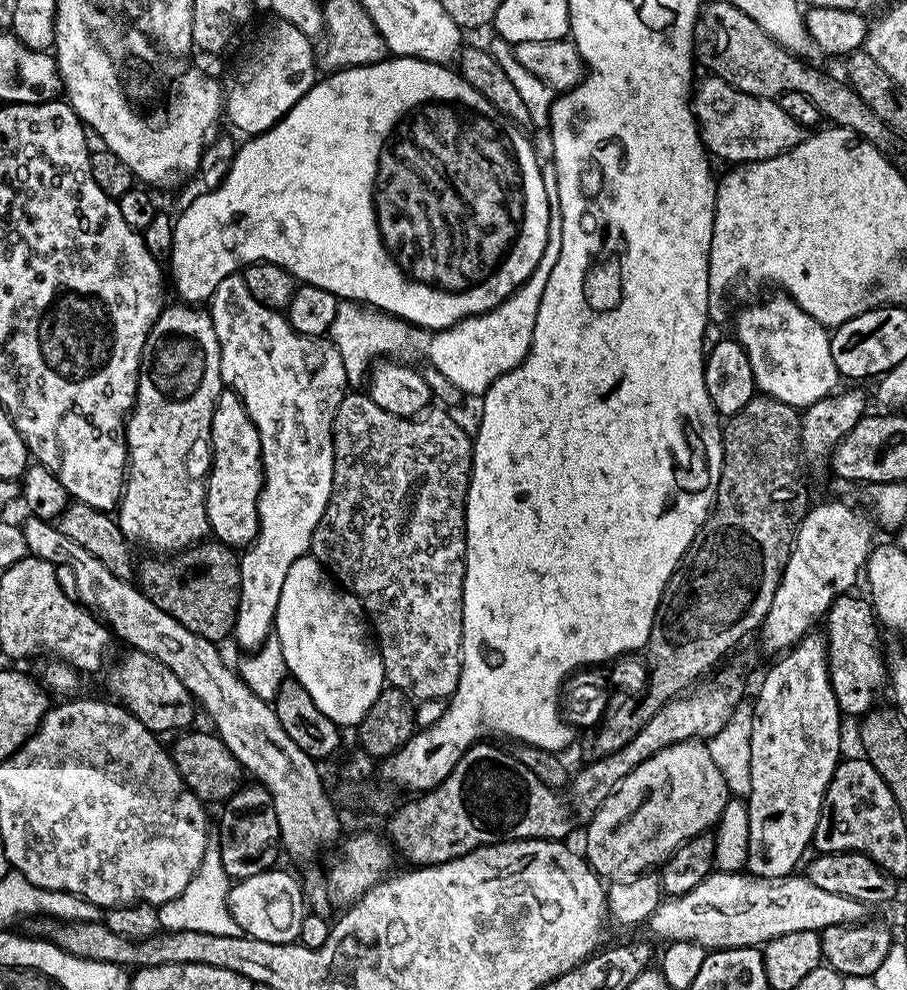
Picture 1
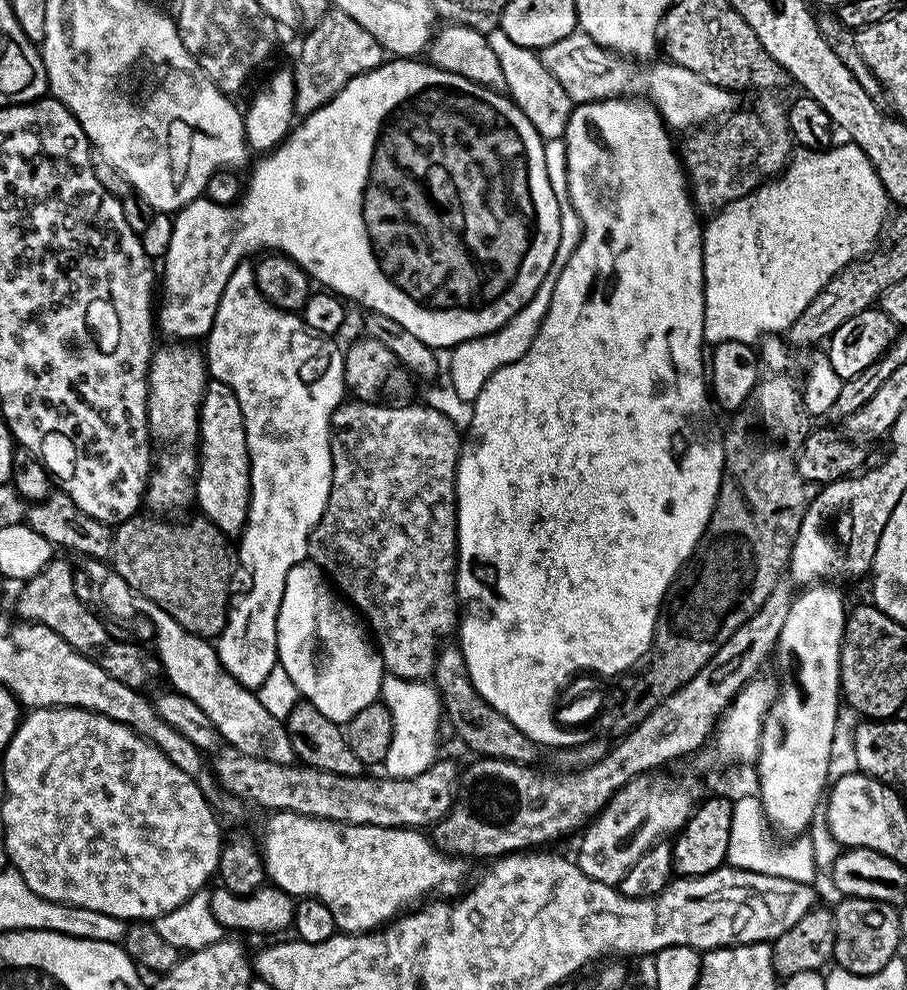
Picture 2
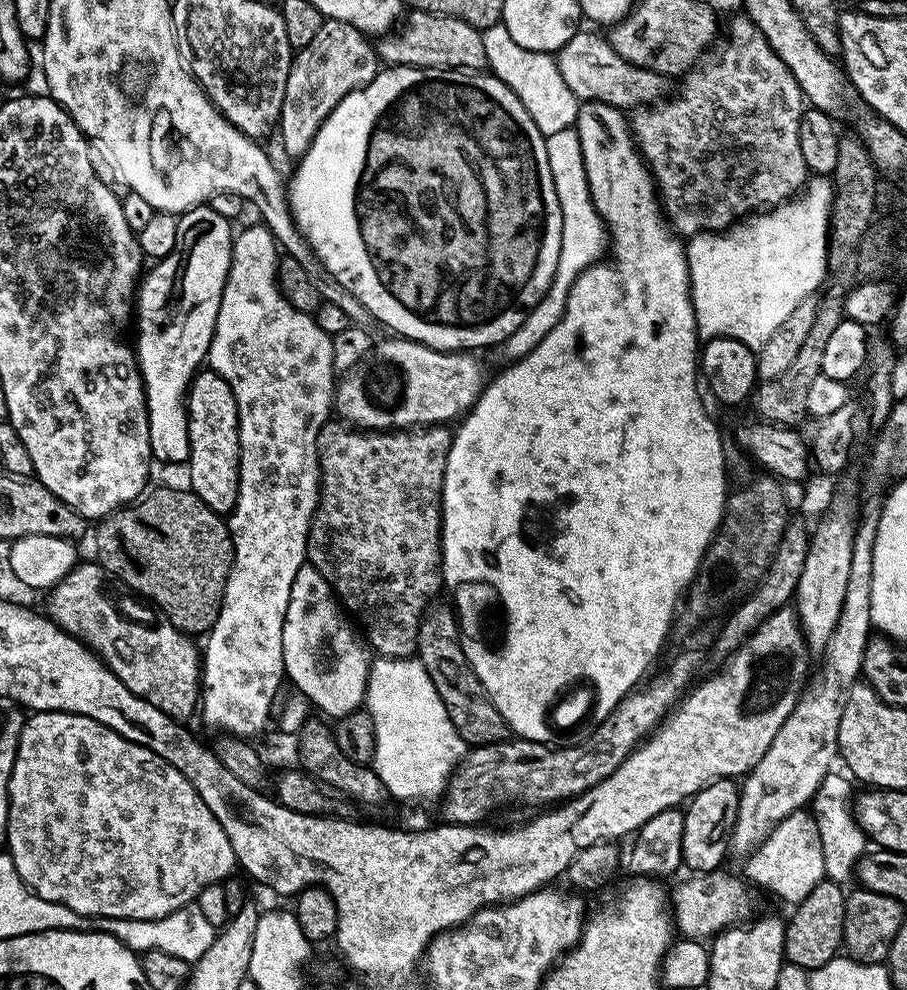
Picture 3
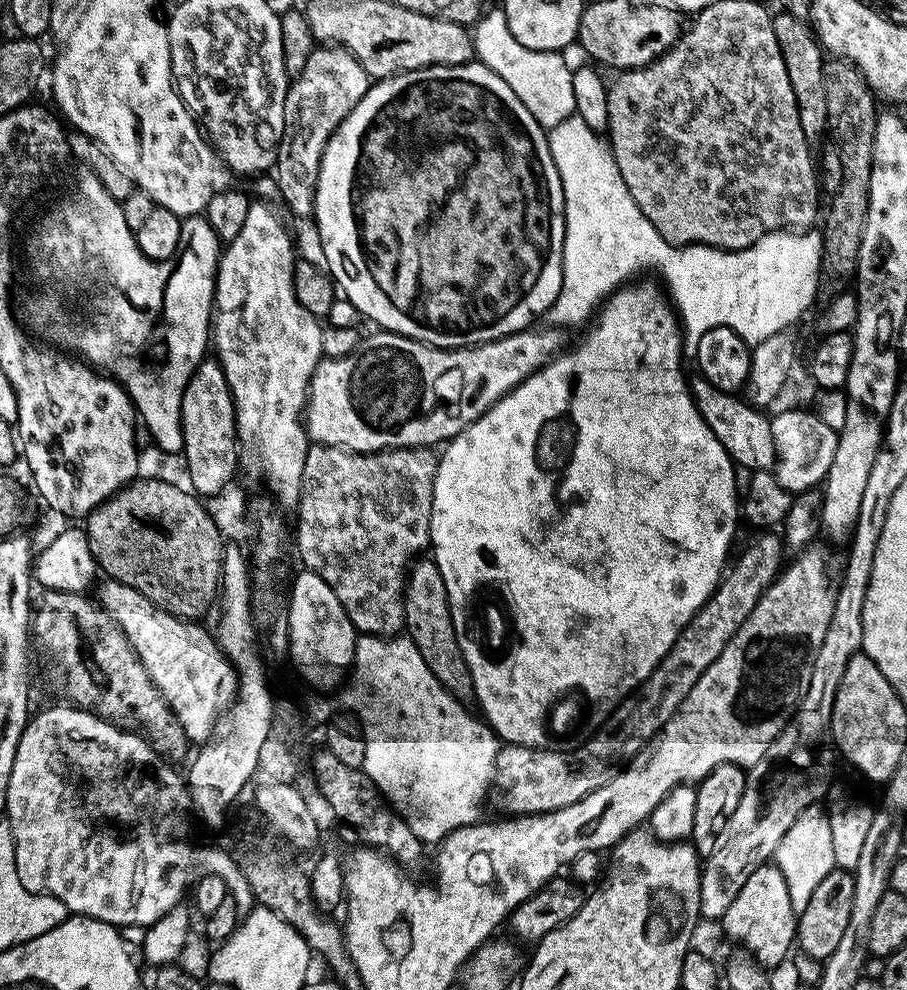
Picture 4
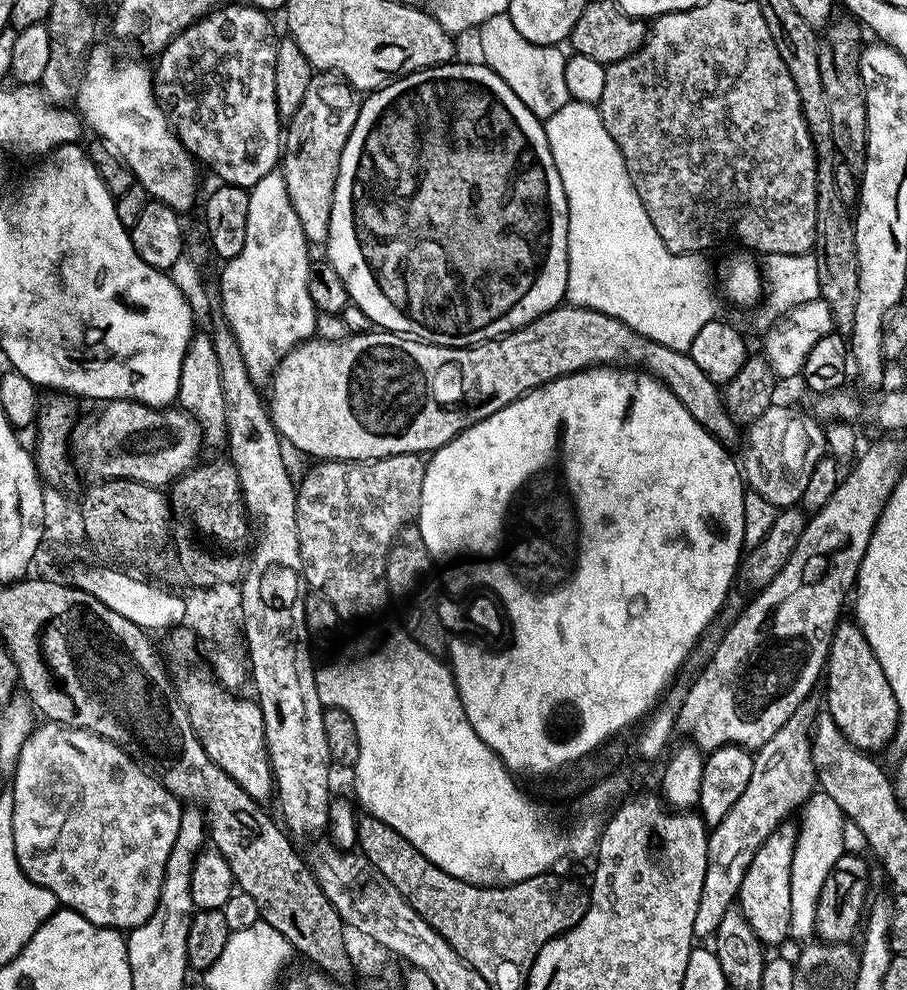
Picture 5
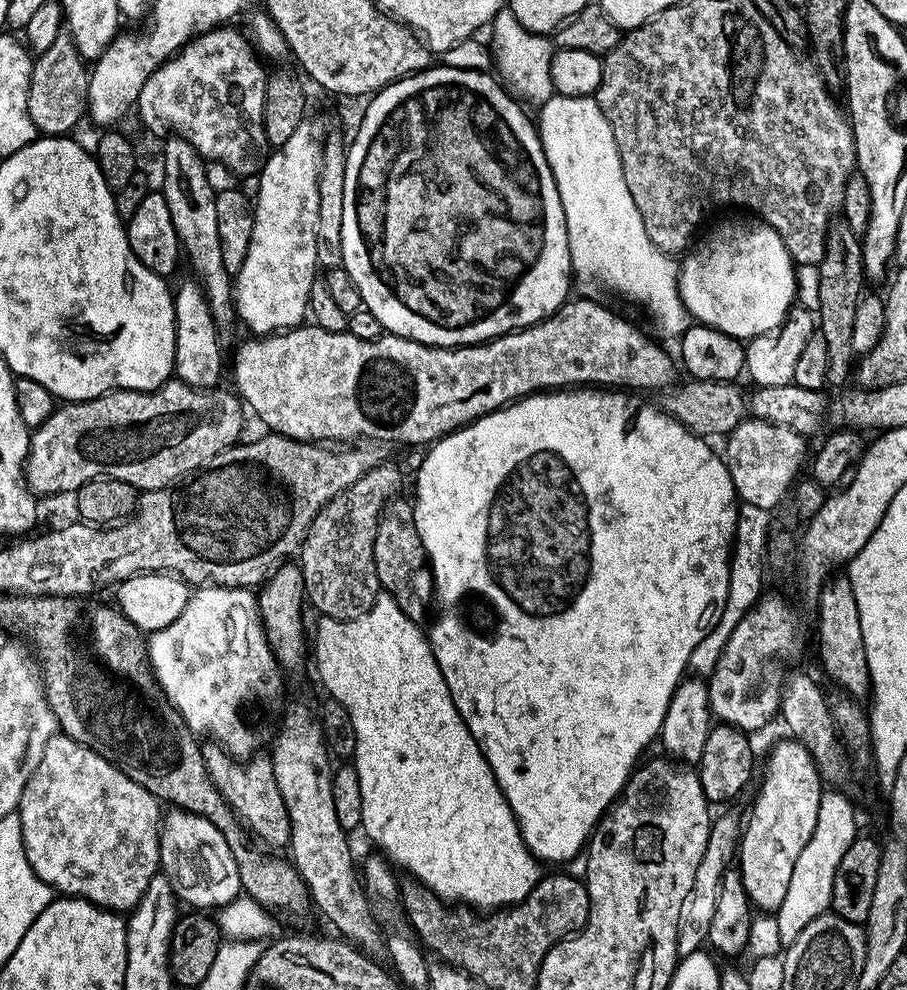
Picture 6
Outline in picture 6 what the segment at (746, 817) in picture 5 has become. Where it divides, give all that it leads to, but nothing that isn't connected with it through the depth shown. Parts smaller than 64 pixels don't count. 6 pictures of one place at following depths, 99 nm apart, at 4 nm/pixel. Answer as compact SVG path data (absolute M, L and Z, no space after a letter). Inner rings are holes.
M717 815L712 822L710 838L706 842L706 854L702 854L702 862L698 862L698 871L694 873L694 886L690 894L686 894L686 902L682 902L682 914L678 914L678 938L676 939L677 957L694 954L708 944L710 921L714 918L714 906L718 902L720 883L724 873L729 871L731 862L738 852L738 841L742 835L741 821L732 816Z

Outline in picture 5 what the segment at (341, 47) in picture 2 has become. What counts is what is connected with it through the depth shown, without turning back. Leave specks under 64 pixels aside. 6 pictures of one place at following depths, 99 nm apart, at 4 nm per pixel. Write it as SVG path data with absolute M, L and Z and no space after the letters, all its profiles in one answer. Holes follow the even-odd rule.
M316 74L313 75L306 90L306 98L302 98L302 106L298 106L292 119L287 121L286 131L282 136L282 175L286 194L290 198L290 206L294 206L294 214L298 214L298 222L302 222L302 234L306 234L309 245L324 246L328 243L330 206L334 198L338 166L342 158L342 150L346 146L346 138L350 138L350 130L354 130L354 122L358 122L361 103L357 89L341 80L339 76Z

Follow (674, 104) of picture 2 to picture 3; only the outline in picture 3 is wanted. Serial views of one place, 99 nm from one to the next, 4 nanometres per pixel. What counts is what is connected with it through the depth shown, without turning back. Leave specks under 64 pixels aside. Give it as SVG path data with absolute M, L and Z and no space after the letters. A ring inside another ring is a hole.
M577 30L554 57L563 81L580 102L609 104L617 110L635 110L655 105L663 97L660 95L664 92L665 77L626 62L626 58L619 56L603 35Z

